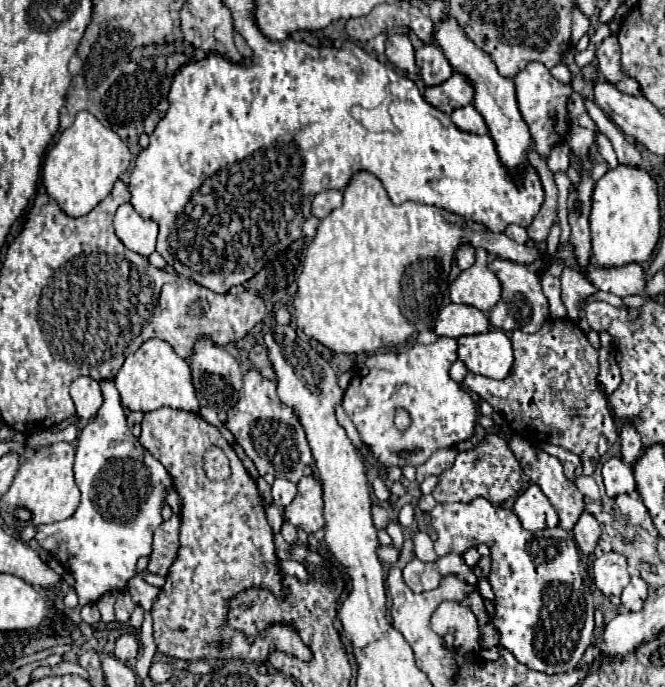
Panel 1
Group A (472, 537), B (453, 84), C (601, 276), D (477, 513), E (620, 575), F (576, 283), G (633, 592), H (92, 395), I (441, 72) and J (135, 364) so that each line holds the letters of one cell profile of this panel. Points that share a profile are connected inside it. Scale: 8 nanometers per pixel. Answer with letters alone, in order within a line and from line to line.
A D
B
C
E
F
G
H
I
J

